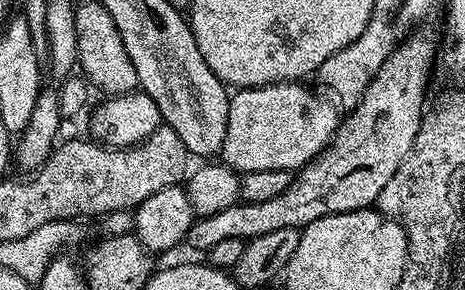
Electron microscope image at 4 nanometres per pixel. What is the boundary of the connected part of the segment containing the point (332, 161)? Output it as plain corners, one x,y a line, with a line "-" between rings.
412,33
400,43
399,48
389,57
385,57
385,65
381,65
381,69
377,69
377,77
373,77
373,81
369,81
369,89
365,89
365,93
361,97
361,101
355,107
350,108
349,113
342,116
339,128
335,131
335,136
331,139
329,146
321,153
317,153
317,157
313,157
304,167
299,168
297,177
292,178
289,189
285,189
285,193
280,193
277,197
272,197
269,201
257,201
256,203
237,202
229,209
221,209
221,213
213,213
196,218
191,228
187,231
185,240
186,246
196,247
200,253
206,253
213,249
213,245
217,245
217,241
229,241
229,237
237,237
244,241
248,239
256,239
265,233
273,233
273,229
289,229
290,227
305,228
313,221
317,221
321,217
329,217
337,213
349,213
350,211
366,211
378,200
381,189
385,189
385,185
389,185
389,177
393,177
393,173
397,173
397,169
405,161
405,157
413,149
415,138
419,132
419,126
423,123
425,114
425,106
423,102
427,99
427,82
431,79
431,67
437,63
437,43
433,38
427,35
419,35
420,33

